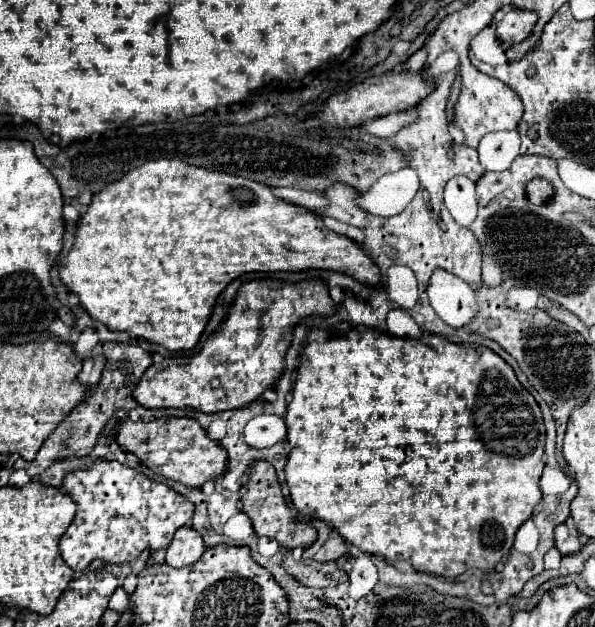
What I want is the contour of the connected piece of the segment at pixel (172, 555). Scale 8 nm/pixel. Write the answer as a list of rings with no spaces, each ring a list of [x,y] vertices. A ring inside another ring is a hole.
[[[180,527],[166,549],[166,563],[170,567],[186,567],[196,563],[204,551],[206,545],[200,533],[196,533],[192,527]]]

